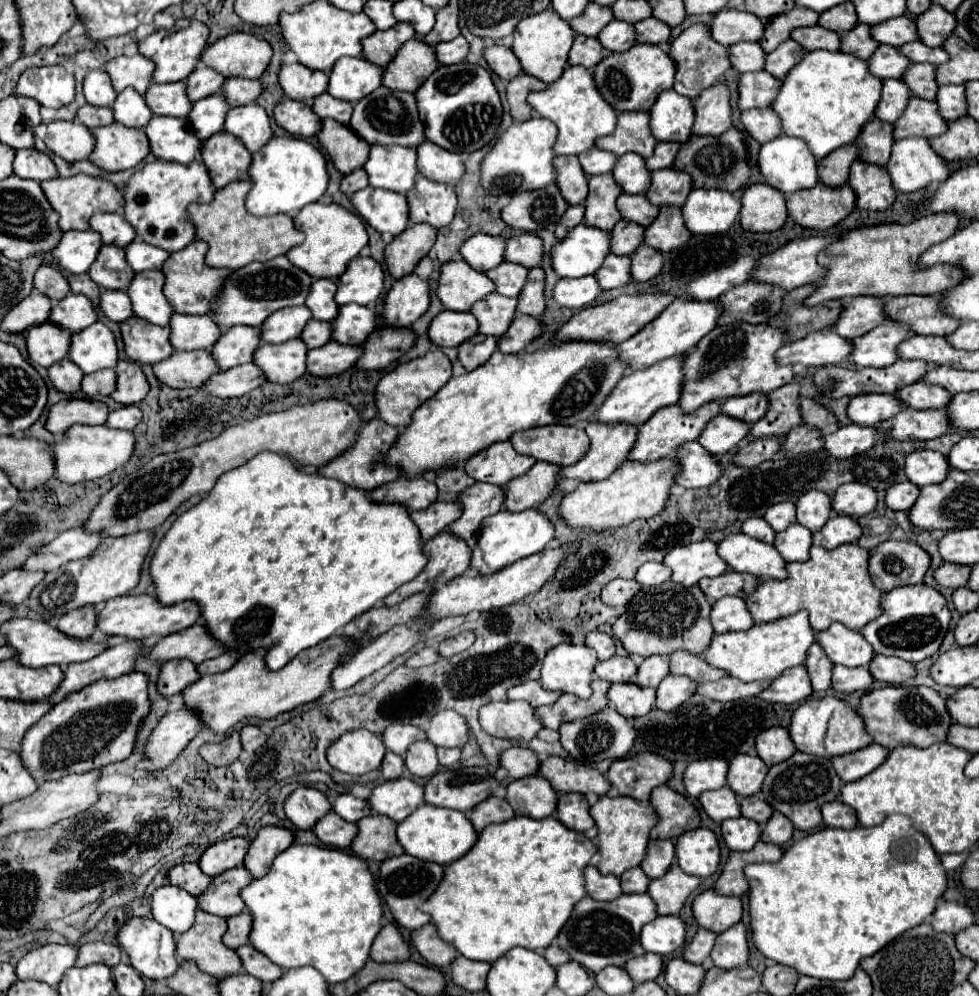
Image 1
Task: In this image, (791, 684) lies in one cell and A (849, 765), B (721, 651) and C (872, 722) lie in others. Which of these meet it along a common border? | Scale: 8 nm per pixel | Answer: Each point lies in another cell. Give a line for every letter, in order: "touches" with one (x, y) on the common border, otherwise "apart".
A: apart
B: touches (786, 670)
C: apart

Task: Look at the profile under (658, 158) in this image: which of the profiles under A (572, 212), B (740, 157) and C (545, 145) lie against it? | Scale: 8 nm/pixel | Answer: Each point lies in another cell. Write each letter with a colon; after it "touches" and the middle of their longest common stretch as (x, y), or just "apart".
A: apart
B: touches (676, 154)
C: apart

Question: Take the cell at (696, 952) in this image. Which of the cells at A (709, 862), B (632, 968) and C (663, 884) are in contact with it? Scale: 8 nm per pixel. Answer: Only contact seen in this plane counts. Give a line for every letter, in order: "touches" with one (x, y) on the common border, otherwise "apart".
A: apart
B: apart
C: apart

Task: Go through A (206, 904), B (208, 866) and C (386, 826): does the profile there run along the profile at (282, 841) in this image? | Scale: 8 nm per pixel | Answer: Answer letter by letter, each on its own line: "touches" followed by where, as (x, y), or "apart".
A: touches (248, 871)
B: touches (246, 852)
C: apart

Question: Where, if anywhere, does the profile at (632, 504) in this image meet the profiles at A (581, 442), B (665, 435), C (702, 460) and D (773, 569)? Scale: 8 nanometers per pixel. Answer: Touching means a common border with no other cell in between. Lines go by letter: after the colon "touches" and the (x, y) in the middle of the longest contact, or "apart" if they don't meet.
A: apart
B: touches (650, 461)
C: touches (680, 468)
D: apart

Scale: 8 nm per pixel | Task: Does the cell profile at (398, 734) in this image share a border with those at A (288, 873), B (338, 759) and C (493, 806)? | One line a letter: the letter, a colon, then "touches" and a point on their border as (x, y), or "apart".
A: apart
B: touches (383, 743)
C: apart

